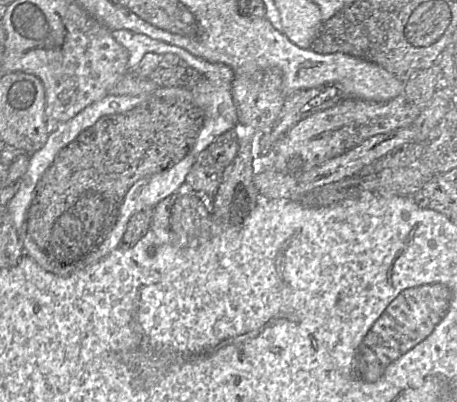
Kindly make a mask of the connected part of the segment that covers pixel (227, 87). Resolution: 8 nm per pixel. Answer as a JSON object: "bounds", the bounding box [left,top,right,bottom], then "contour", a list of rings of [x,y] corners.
{"bounds":[190,79,238,158],"contour":[[[203,79],[191,89],[193,101],[204,110],[205,120],[190,151],[195,158],[218,136],[238,126],[231,84]]]}

